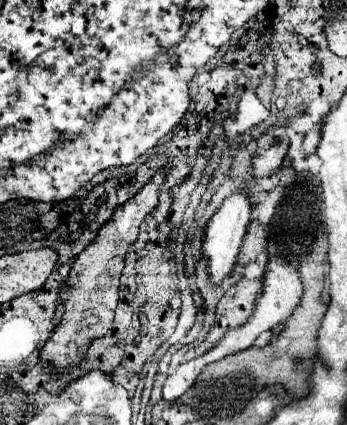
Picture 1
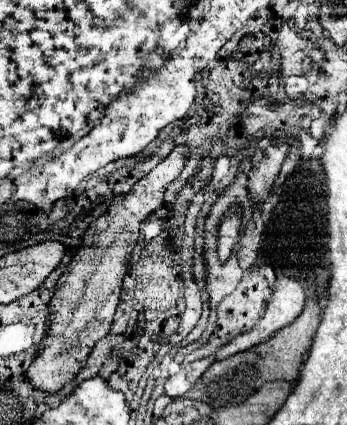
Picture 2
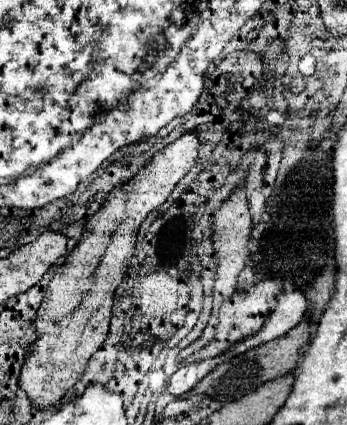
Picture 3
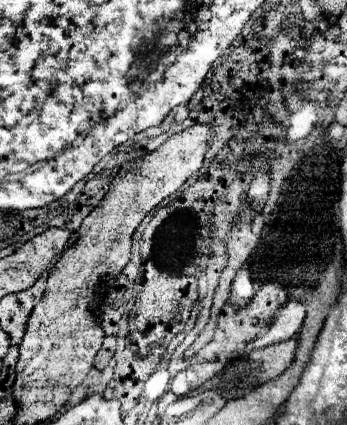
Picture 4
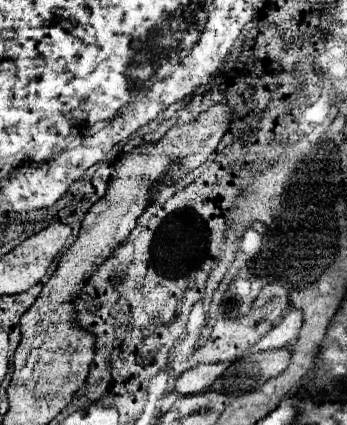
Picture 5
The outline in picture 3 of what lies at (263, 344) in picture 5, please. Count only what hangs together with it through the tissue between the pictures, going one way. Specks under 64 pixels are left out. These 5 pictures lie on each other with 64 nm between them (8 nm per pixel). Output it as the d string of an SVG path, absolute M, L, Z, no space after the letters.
M298 288L284 290L278 296L274 310L266 316L264 326L256 334L250 336L250 342L264 344L268 340L274 340L276 336L284 336L284 332L294 328L304 318L306 308L308 304L304 300L304 294Z

